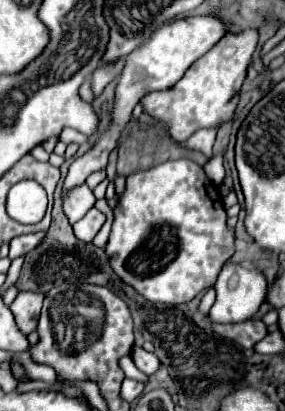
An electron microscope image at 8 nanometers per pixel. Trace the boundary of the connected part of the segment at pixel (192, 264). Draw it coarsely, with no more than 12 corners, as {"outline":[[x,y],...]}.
{"outline":[[192,160],[126,178],[106,244],[148,302],[190,302],[234,254]]}

